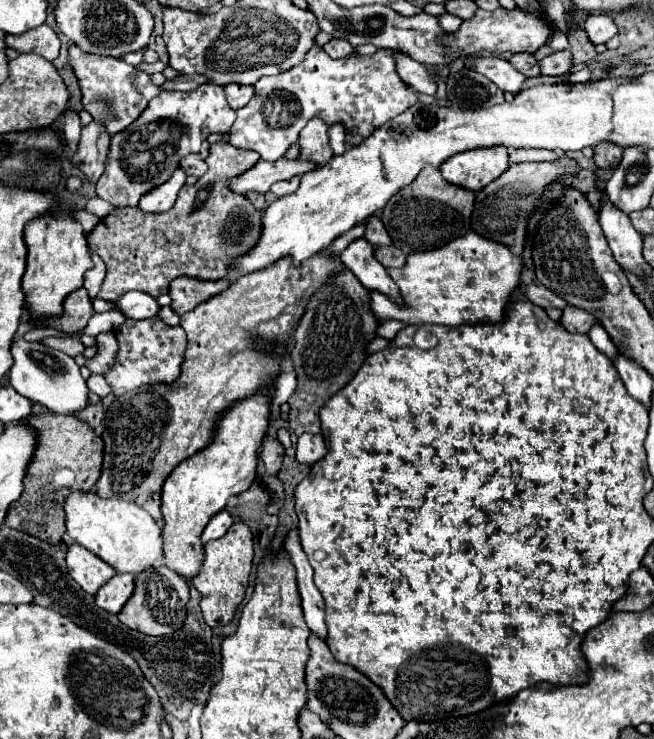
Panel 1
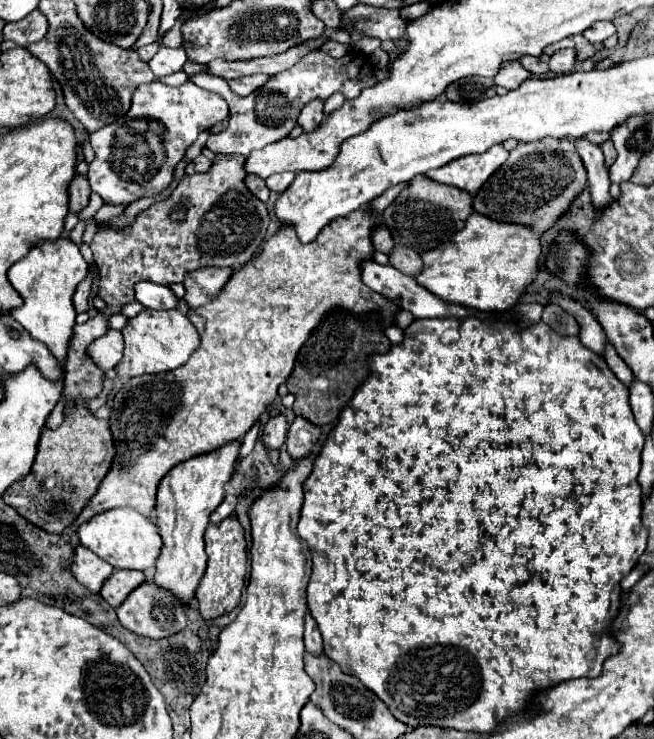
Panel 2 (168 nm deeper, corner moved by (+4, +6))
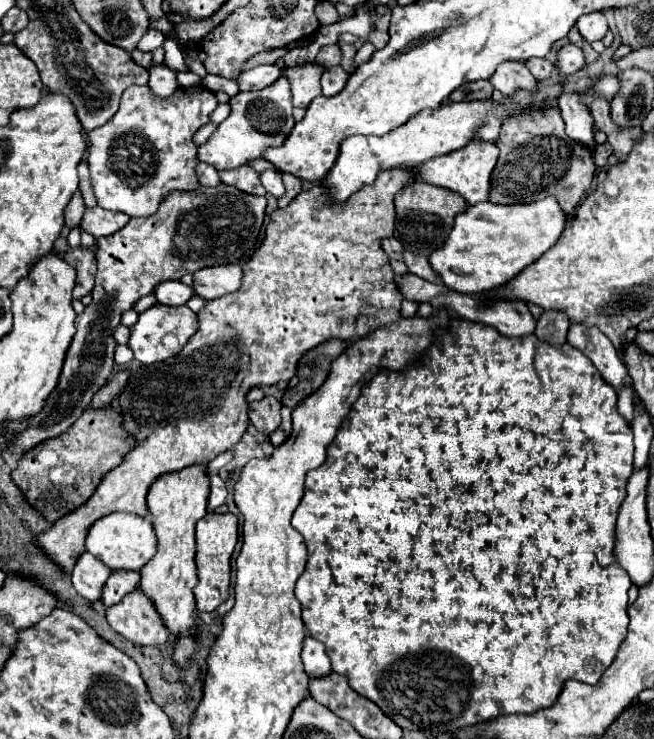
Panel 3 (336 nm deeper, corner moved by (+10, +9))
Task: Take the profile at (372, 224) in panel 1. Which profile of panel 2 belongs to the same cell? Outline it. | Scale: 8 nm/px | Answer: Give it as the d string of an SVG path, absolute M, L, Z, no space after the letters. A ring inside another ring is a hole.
M377 227L373 231L373 247L385 255L389 255L393 251L393 239L391 239L391 233L389 229L385 227Z

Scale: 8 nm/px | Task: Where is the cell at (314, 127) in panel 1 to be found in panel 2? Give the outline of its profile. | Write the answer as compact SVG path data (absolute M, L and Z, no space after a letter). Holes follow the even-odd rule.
M309 101L303 109L301 109L301 115L299 115L299 125L305 129L305 131L313 131L321 121L323 121L323 101Z

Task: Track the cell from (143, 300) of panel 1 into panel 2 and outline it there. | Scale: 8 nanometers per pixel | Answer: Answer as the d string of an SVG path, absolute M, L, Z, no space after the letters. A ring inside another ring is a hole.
M141 281L135 285L135 297L147 309L175 309L179 303L177 295L169 287L149 281Z

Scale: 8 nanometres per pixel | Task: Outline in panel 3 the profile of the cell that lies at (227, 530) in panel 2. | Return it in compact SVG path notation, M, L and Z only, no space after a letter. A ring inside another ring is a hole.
M209 512L205 518L197 522L197 574L199 582L195 586L195 600L197 600L197 610L199 612L213 612L217 606L221 606L229 598L229 584L231 584L231 556L237 544L237 516L227 512L227 514L217 514Z

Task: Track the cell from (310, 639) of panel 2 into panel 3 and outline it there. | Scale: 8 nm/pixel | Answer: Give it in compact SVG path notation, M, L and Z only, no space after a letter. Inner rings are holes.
M305 636L303 640L303 652L301 652L303 664L305 664L305 672L309 676L325 676L331 672L331 662L329 656L325 654L325 648L319 640Z

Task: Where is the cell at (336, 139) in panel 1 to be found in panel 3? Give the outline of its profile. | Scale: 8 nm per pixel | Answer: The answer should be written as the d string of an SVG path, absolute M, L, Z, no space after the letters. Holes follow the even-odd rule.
M337 66L337 68L327 68L321 76L321 86L323 86L323 96L335 96L345 88L345 82L349 80L349 74Z

